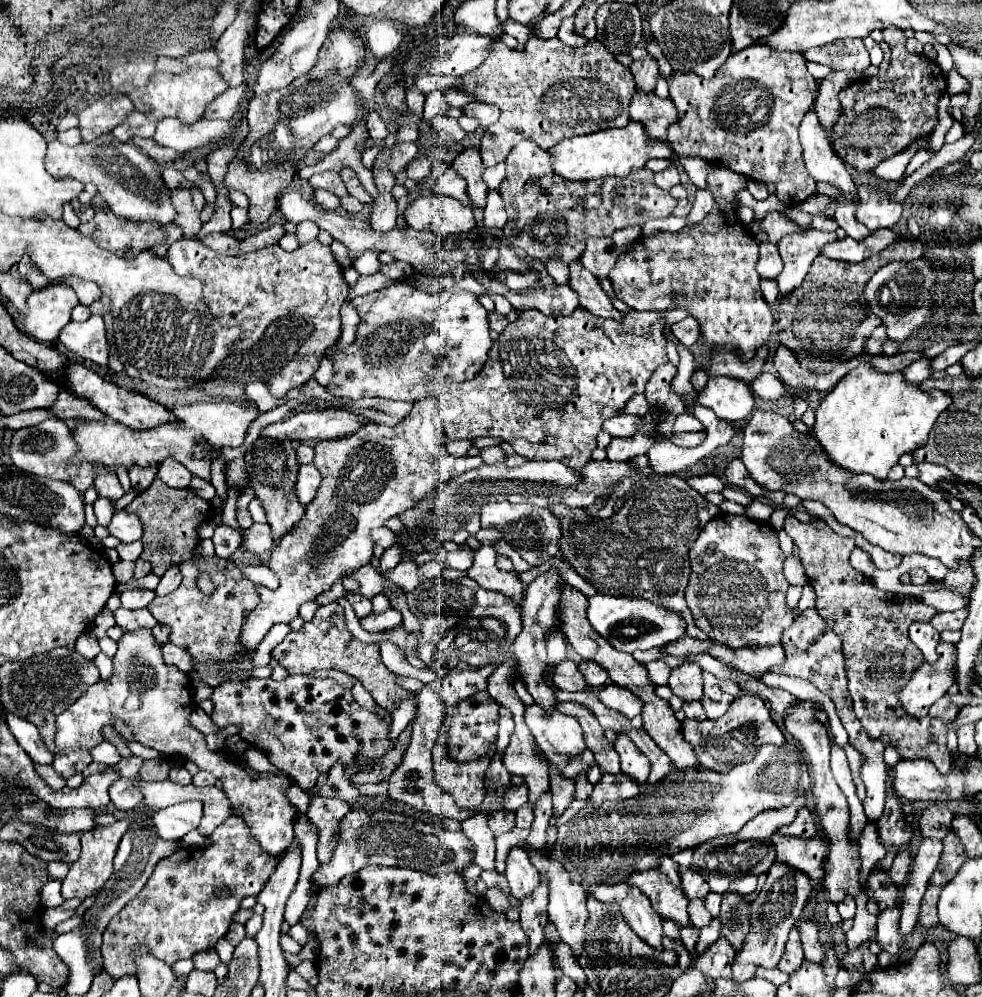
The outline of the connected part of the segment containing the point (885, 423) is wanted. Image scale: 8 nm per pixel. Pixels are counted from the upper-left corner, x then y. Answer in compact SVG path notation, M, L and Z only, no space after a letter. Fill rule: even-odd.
M861 364L821 400L811 432L835 466L851 474L871 474L877 480L887 480L889 470L903 454L927 444L933 422L949 404L951 396L947 392L921 392L917 384L905 382L899 372L881 374Z

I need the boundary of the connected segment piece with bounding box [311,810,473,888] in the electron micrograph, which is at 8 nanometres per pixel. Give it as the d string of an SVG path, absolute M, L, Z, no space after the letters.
M349 810L345 818L339 822L335 832L335 850L331 862L319 864L317 872L311 876L311 884L319 888L337 886L343 876L355 874L367 864L377 866L403 866L421 872L459 872L473 862L471 854L467 852L469 840L463 832L447 832L443 828L433 828L431 824L413 820L403 814L393 812L363 812L363 810Z

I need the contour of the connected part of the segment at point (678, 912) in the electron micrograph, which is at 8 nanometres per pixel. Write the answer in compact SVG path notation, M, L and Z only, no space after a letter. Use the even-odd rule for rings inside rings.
M665 856L661 868L653 872L639 872L629 876L627 884L637 886L649 900L653 910L665 920L673 920L679 928L691 926L687 912L687 896L681 888L679 864Z

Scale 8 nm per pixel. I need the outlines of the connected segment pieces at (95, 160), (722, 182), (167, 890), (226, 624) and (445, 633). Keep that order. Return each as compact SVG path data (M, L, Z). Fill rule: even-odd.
M111 134L99 136L93 142L81 142L77 146L65 146L59 140L51 140L45 156L45 168L49 174L53 174L57 180L73 178L83 184L93 182L119 218L133 222L155 220L157 224L169 224L177 218L177 210L173 208L169 194L171 190L163 182L157 166L159 164L151 156L137 150L137 146L115 142Z
M713 166L707 176L707 190L715 198L713 210L693 226L681 232L655 232L629 244L627 252L617 258L609 280L617 298L629 308L665 310L669 306L685 308L699 322L703 346L715 352L731 352L737 360L749 362L769 340L773 316L759 290L755 264L759 260L759 242L739 220L737 194L747 188L745 176Z
M227 818L213 830L209 842L207 848L179 848L175 854L159 860L139 896L111 918L103 934L101 952L105 970L113 978L137 974L137 946L147 948L149 954L169 966L213 948L229 932L241 900L263 890L277 860L265 856L241 818Z
M195 554L191 560L181 562L179 570L183 574L183 582L179 584L179 588L167 596L153 598L153 602L147 606L147 610L157 618L157 622L169 628L169 642L185 648L201 664L231 660L233 656L241 654L241 644L237 644L237 636L241 624L245 622L245 616L249 616L249 612L259 604L257 586L239 572L233 560L223 560L219 556ZM199 566L209 572L217 586L213 596L201 594L195 586Z
M471 578L427 580L407 594L407 604L421 622L419 658L439 676L441 702L445 706L485 690L487 678L511 654L513 640L521 632L521 606L509 604L505 596L481 588ZM465 640L469 642L461 648Z

